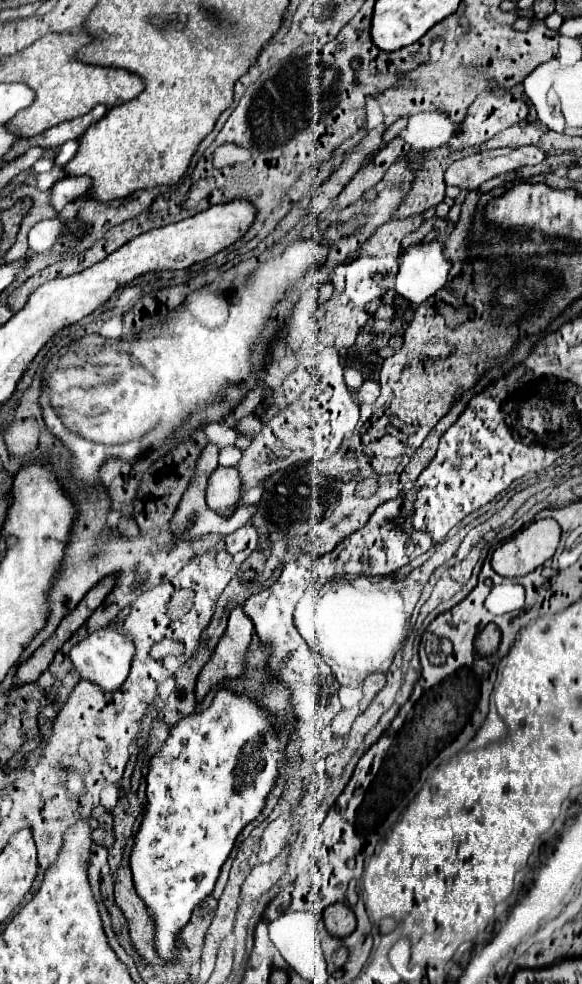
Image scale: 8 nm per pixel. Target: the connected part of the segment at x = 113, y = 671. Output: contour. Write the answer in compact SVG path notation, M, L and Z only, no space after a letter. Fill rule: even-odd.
M105 626L97 632L89 634L75 648L71 648L69 658L71 658L77 674L83 680L89 680L89 682L97 684L105 692L115 692L123 686L123 682L129 674L129 664L131 664L131 658L133 658L133 644L121 634L119 628Z

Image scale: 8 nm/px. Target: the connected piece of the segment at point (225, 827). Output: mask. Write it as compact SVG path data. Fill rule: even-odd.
M219 690L207 710L185 716L171 726L169 738L151 758L145 818L131 852L131 872L135 890L155 922L155 950L165 964L177 958L177 950L173 950L175 940L191 920L193 910L213 892L219 870L229 858L237 836L265 808L267 794L279 778L279 768L285 764L285 746L293 732L293 722L295 716L291 706L285 714L285 726L275 734L263 708L247 696L239 696L231 690Z

